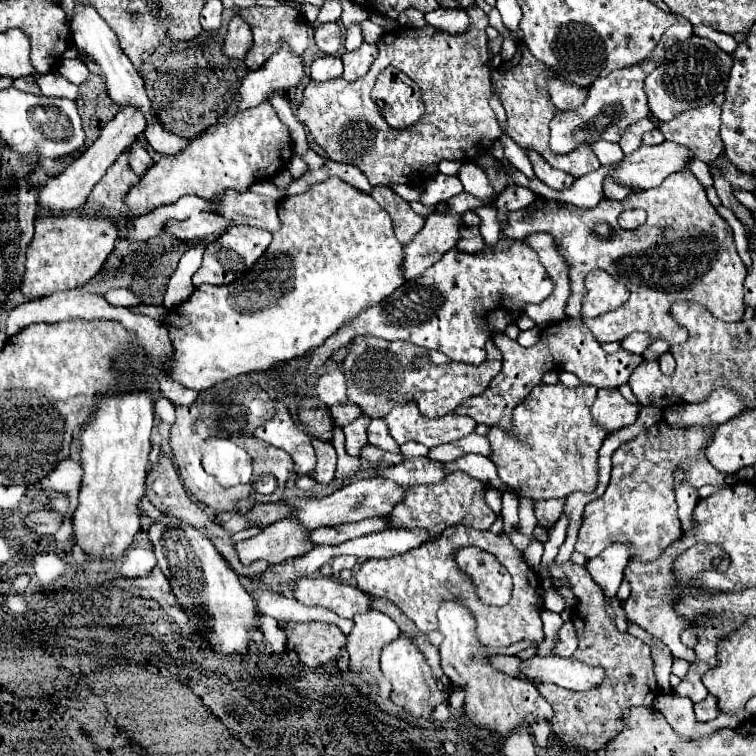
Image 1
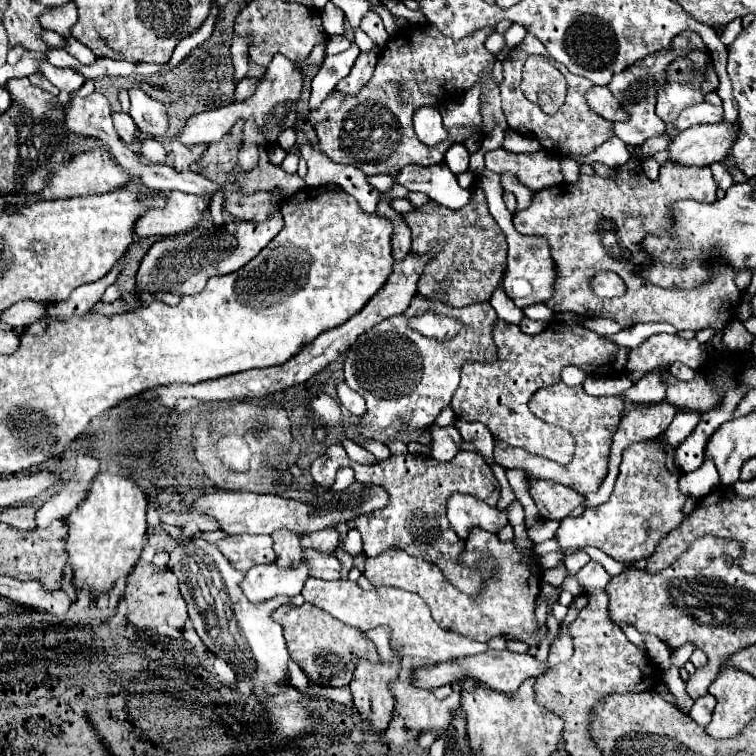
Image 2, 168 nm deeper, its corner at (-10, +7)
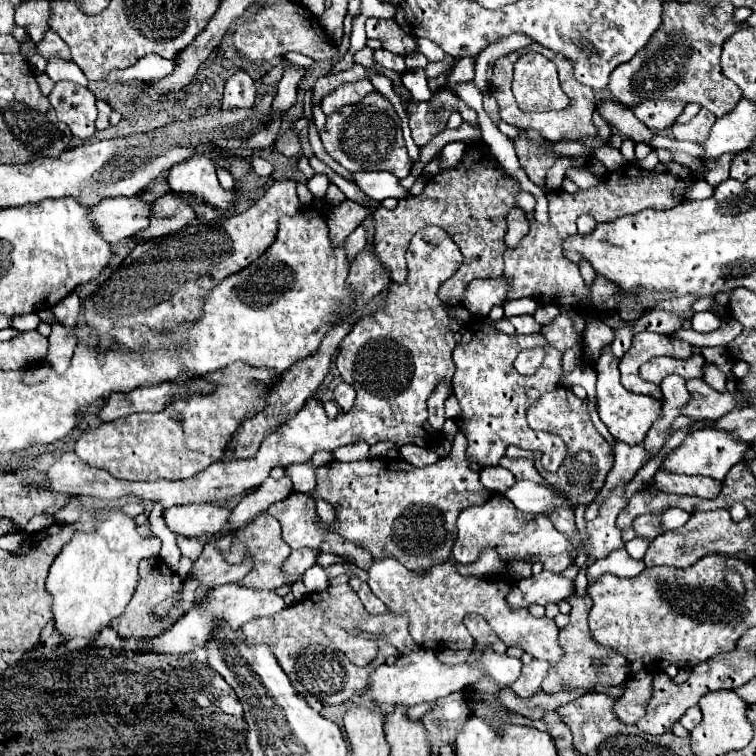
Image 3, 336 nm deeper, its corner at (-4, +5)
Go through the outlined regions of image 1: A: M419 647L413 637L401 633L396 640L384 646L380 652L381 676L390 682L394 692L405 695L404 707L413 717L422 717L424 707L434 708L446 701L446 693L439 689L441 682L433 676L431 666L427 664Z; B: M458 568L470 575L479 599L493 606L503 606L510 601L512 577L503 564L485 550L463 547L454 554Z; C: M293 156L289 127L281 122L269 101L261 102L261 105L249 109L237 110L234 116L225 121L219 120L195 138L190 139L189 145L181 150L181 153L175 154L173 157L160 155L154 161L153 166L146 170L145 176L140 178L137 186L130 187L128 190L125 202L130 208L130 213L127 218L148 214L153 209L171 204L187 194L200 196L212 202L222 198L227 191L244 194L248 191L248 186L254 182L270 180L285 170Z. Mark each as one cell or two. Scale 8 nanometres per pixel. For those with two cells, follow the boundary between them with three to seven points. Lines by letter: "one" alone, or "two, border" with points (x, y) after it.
A: one
B: one
C: one

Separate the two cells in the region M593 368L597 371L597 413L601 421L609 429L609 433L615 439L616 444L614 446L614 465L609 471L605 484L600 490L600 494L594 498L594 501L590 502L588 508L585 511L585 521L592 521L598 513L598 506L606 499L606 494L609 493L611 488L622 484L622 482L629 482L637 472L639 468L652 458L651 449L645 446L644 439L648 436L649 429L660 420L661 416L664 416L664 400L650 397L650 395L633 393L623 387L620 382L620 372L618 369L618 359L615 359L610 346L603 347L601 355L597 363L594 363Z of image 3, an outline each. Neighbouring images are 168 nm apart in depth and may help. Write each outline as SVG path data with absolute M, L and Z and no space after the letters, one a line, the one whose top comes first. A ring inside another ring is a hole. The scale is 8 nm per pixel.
M610 346L603 347L599 360L594 363L593 368L597 371L596 407L601 421L616 442L629 444L629 446L641 444L645 436L648 436L649 429L652 429L660 417L664 416L664 400L626 390L620 382L618 359L613 356Z
M616 442L614 446L614 465L609 471L605 484L600 490L600 494L594 498L594 501L590 502L588 508L585 511L585 521L592 521L598 513L598 506L606 499L606 494L609 493L611 488L622 484L622 482L629 482L637 472L639 468L652 458L651 449L645 446L644 442L641 444L622 444Z

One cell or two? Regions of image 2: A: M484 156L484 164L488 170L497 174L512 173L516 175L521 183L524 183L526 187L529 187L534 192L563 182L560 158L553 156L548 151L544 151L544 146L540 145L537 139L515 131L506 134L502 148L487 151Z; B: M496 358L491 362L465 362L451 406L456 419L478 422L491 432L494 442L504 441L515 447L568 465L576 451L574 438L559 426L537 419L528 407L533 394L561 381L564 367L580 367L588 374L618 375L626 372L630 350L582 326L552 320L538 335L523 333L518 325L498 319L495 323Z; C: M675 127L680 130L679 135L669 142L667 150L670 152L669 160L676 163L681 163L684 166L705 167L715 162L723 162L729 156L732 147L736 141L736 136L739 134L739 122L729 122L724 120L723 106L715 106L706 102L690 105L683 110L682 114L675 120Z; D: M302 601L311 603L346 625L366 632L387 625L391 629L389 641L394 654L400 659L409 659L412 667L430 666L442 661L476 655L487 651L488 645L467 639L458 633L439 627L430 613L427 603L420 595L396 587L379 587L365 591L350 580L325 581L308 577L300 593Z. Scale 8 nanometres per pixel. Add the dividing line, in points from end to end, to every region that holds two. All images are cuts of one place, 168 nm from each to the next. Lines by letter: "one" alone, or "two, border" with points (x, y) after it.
A: two, border (502, 148), (516, 153), (543, 150)
B: one
C: two, border (724, 120), (694, 124), (680, 131)
D: one

